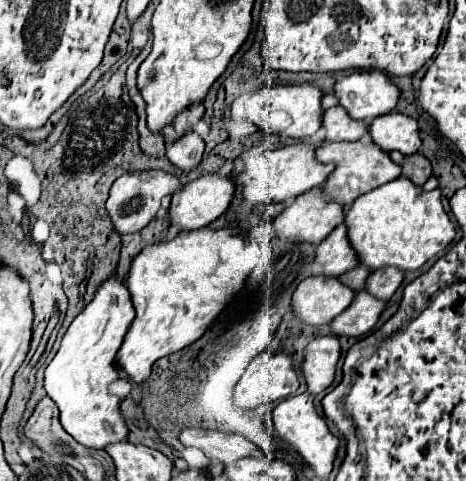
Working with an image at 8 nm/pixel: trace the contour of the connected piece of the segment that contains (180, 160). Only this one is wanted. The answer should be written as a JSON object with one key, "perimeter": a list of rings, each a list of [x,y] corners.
{"perimeter":[[[194,131],[186,133],[182,139],[178,139],[166,149],[166,157],[170,159],[170,163],[180,167],[182,171],[192,171],[194,167],[198,167],[202,161],[202,153],[204,141]]]}

